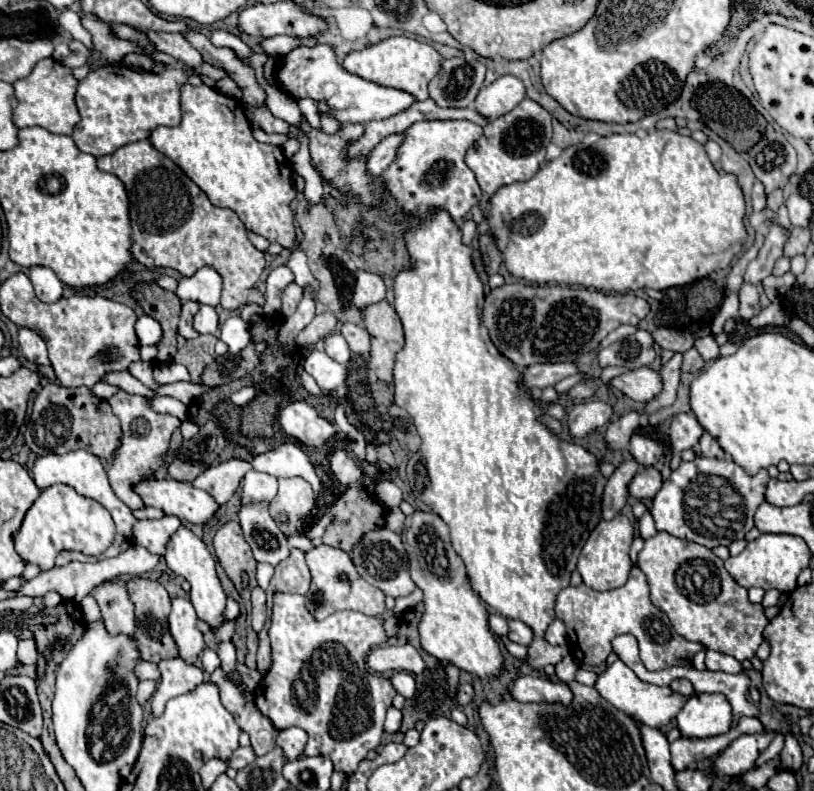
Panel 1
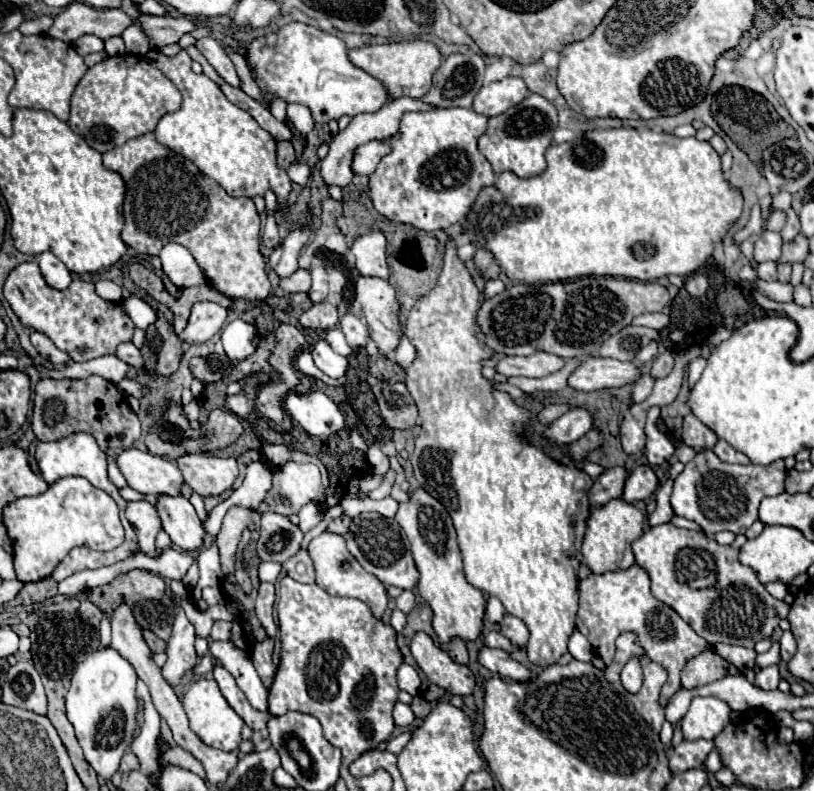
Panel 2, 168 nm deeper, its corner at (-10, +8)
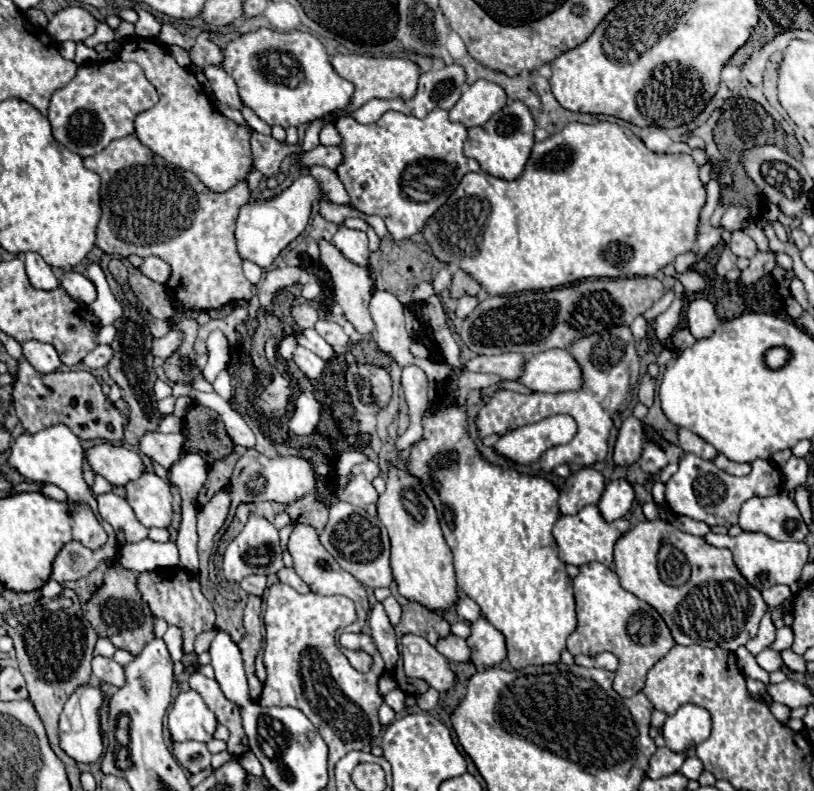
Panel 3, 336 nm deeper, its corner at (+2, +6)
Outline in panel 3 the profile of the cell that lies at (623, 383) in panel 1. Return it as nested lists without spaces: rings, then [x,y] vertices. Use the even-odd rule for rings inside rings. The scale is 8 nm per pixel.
[[[548,349],[540,355],[532,355],[524,361],[524,371],[518,379],[530,391],[546,391],[546,393],[560,393],[560,391],[576,391],[582,385],[582,371],[580,365],[566,349]]]

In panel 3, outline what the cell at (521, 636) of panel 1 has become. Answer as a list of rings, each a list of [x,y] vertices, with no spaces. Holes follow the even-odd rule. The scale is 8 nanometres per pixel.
[[[484,617],[470,623],[470,635],[466,637],[466,643],[472,651],[472,663],[476,667],[498,665],[506,659],[504,635],[494,629]]]

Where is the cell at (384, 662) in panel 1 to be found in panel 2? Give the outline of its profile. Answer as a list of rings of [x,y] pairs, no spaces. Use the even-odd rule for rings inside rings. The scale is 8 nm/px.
[[[416,633],[410,643],[412,655],[422,671],[428,671],[428,679],[454,695],[472,695],[476,681],[466,665],[454,663],[446,651],[442,651],[432,637]]]

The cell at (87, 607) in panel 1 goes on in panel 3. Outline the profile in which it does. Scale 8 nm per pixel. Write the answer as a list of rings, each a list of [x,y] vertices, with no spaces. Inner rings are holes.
[[[95,656],[91,661],[92,675],[100,681],[106,681],[110,685],[122,687],[124,685],[124,667],[120,667],[118,663],[114,663],[112,659],[106,657]]]

